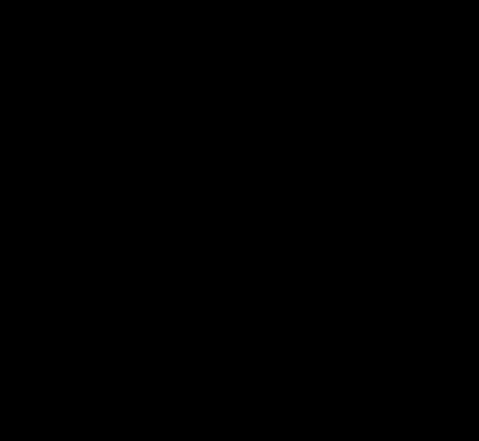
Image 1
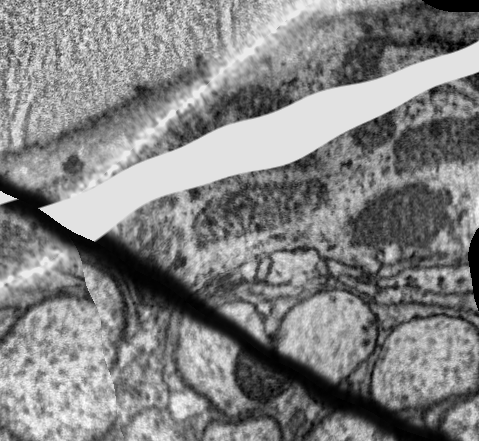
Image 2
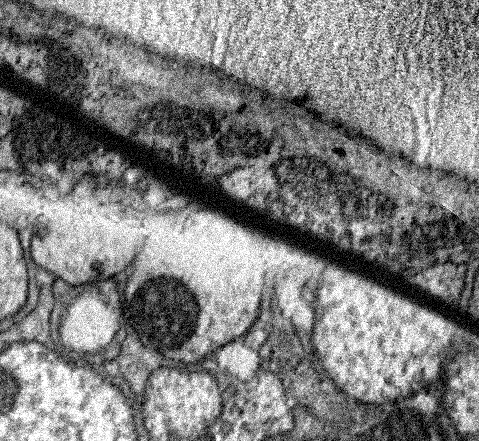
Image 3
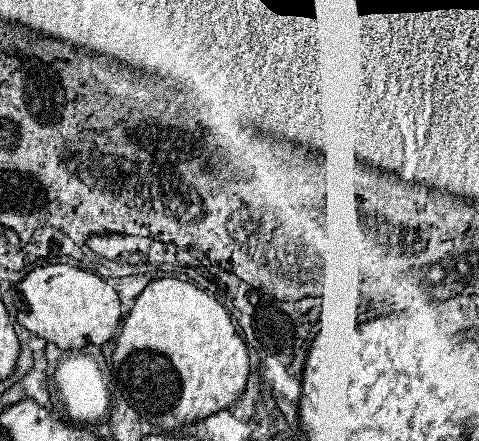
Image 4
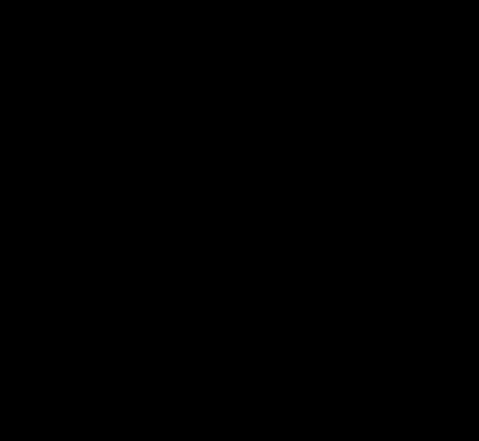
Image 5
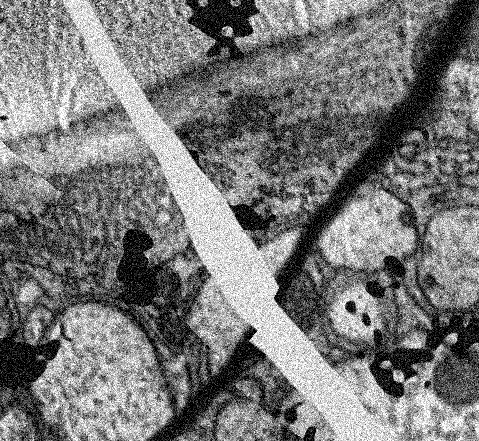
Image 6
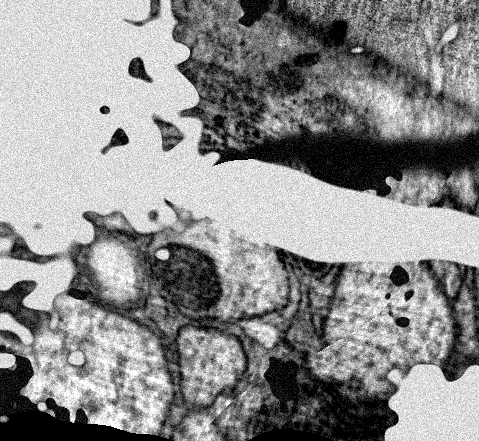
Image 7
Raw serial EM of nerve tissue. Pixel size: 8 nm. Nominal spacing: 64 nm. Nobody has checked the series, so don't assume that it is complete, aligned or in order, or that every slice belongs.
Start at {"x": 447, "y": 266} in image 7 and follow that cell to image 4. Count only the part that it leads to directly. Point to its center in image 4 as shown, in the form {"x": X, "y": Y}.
{"x": 469, "y": 362}

